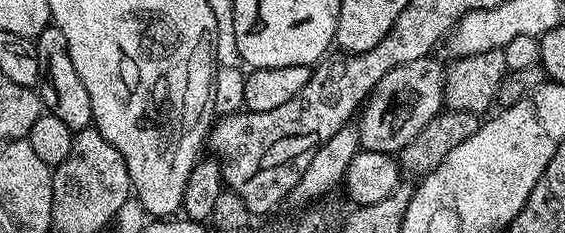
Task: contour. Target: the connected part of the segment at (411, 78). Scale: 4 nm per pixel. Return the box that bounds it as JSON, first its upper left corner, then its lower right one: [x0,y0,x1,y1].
[357,56,444,154]

